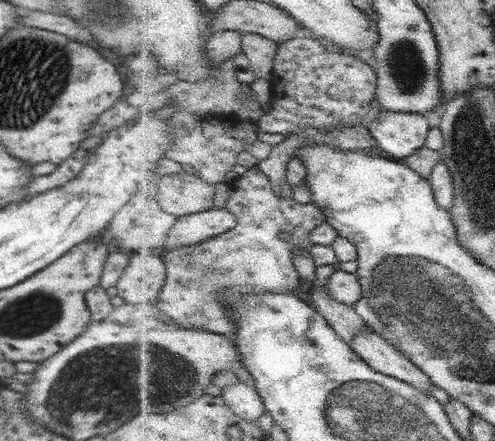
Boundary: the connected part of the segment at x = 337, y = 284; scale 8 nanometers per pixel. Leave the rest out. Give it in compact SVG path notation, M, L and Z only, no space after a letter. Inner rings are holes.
M338 268L325 282L333 298L348 305L356 306L364 297L364 286L359 273L350 273Z

